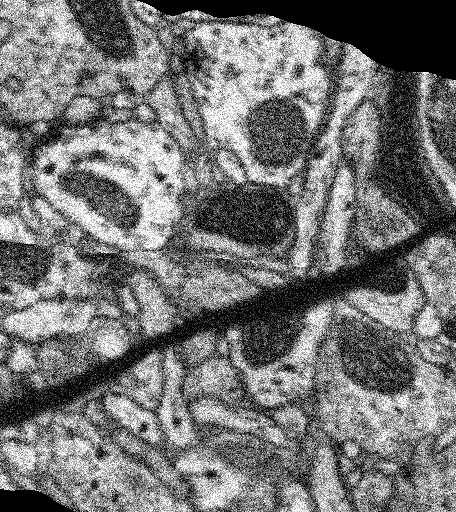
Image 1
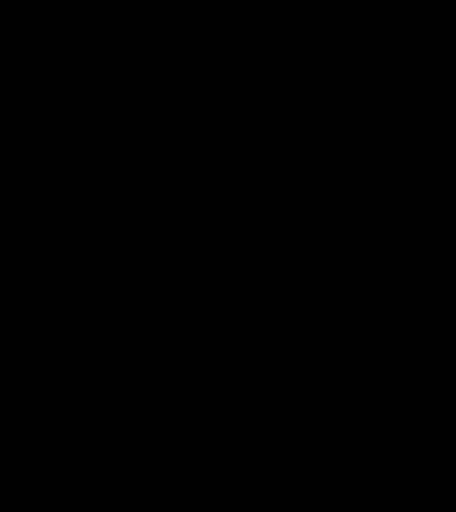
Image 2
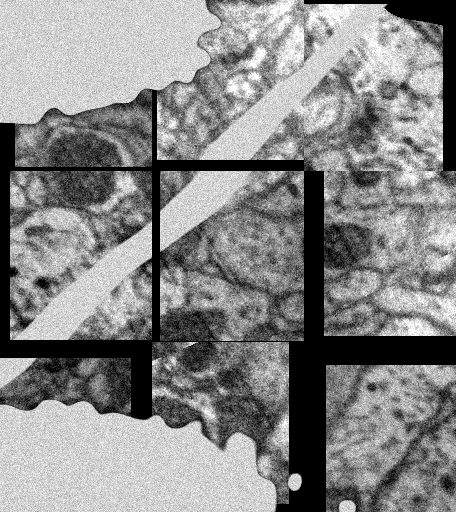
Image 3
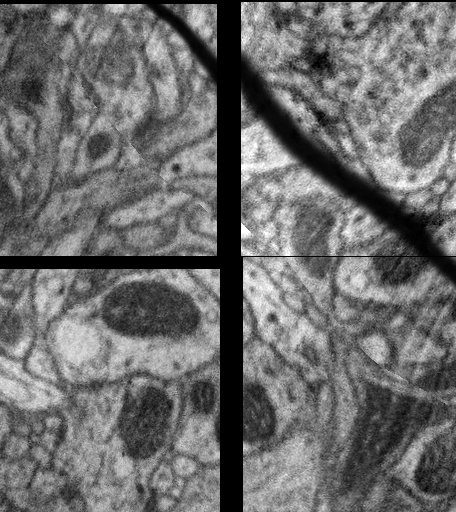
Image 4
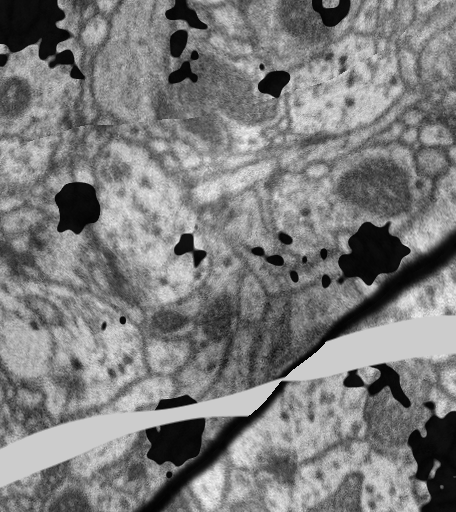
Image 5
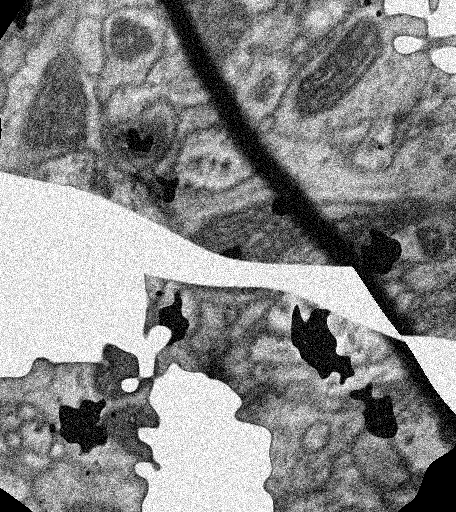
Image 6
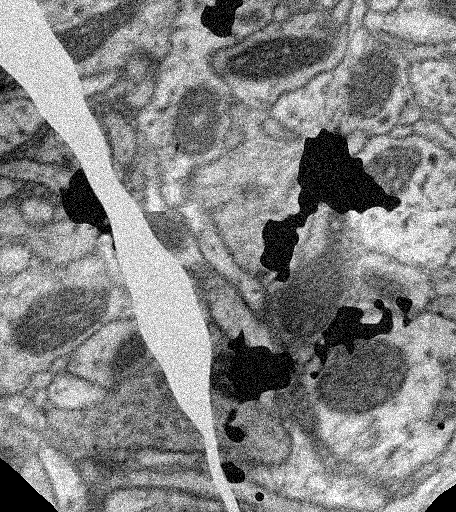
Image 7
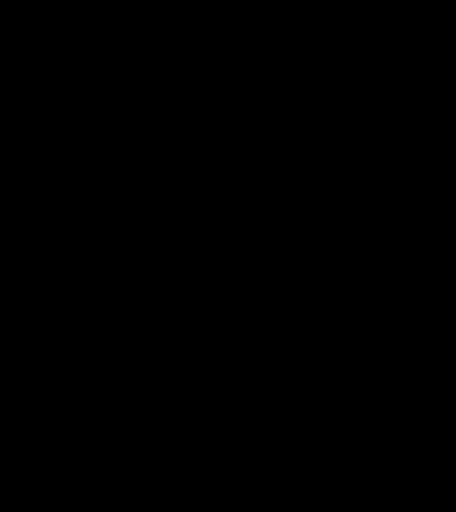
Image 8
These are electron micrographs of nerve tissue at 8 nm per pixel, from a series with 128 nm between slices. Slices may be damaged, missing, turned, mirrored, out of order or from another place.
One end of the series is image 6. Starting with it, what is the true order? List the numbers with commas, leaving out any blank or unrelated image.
6, 4, 1, 7, 3, 5

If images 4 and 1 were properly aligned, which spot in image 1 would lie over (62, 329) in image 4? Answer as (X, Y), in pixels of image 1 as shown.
(257, 406)

